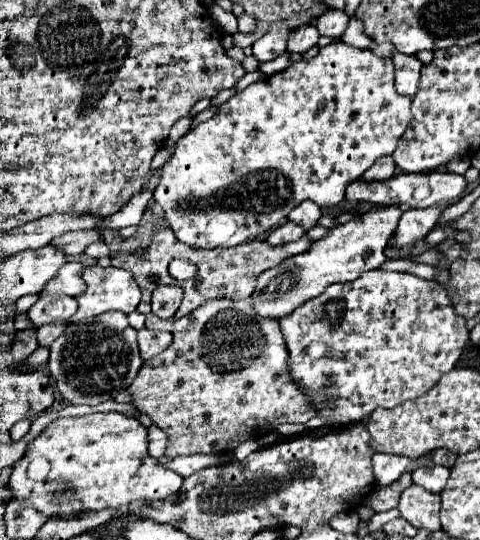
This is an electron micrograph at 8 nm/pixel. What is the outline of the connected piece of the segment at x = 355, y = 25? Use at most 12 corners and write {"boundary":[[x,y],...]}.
{"boundary":[[351,17],[345,35],[347,45],[369,47],[371,39],[363,35],[363,23]]}

